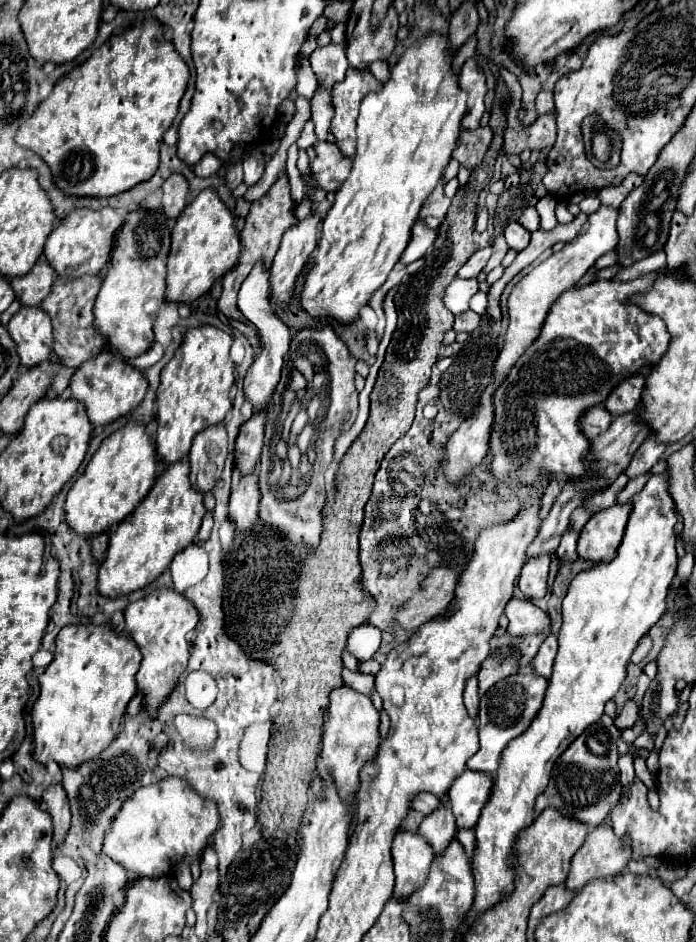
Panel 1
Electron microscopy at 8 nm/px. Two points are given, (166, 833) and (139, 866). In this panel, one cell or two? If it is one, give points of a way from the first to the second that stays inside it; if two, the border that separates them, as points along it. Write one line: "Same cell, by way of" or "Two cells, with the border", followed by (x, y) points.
Same cell, by way of (166, 849)

